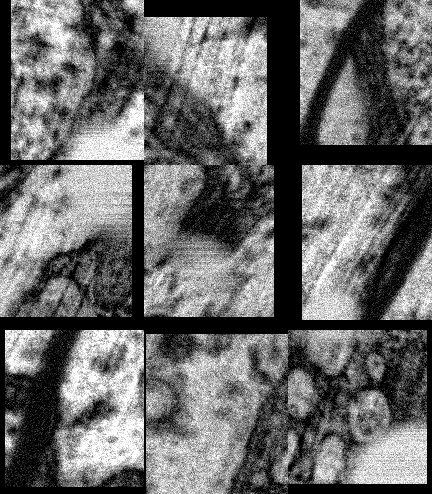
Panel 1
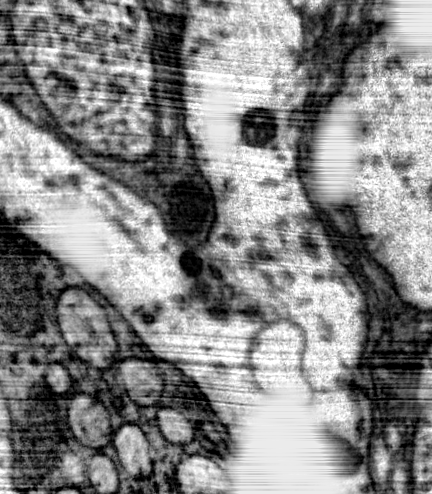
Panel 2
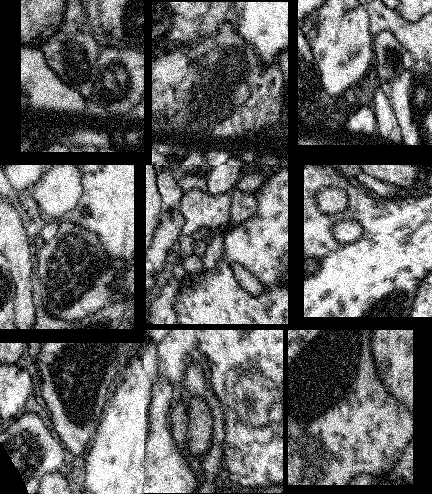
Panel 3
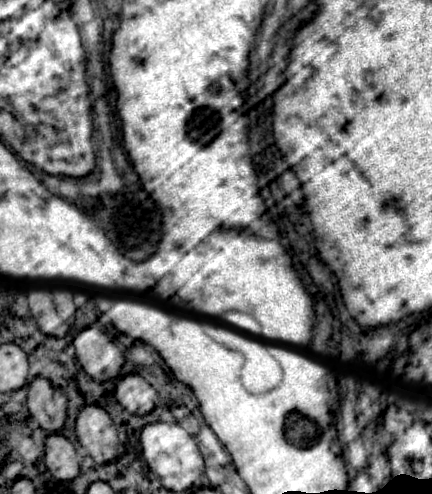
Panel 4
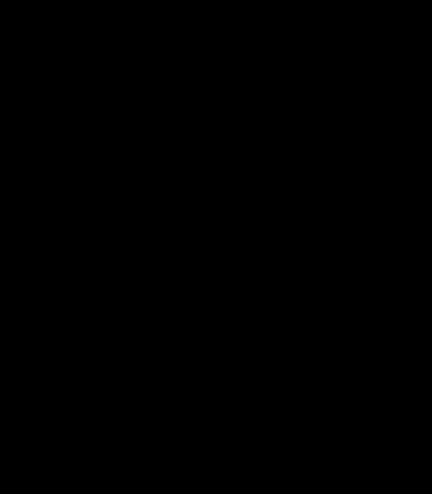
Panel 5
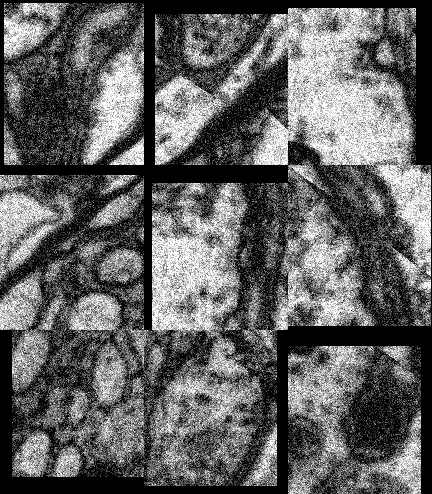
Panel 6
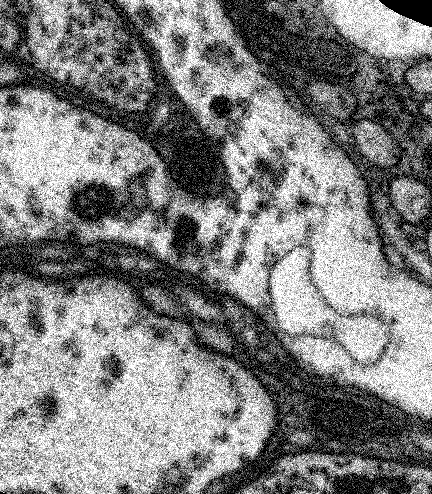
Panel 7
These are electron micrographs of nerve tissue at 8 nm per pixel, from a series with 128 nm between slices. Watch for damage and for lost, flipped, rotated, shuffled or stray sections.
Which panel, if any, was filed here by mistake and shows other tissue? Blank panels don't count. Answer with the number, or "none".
3

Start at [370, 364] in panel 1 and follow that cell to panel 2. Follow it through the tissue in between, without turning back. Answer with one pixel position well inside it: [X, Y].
[58, 379]

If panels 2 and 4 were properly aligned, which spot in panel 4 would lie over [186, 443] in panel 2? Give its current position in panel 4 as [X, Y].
[154, 412]

